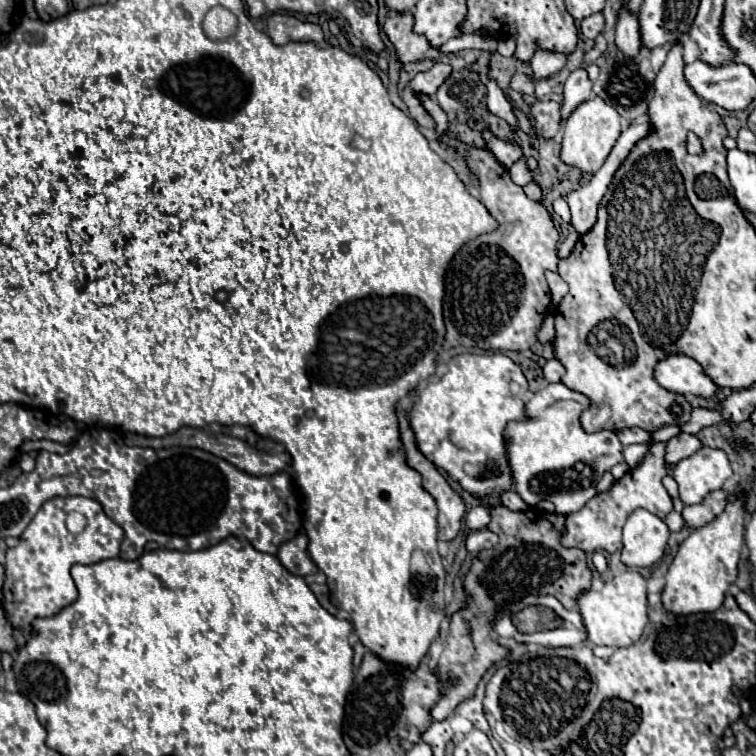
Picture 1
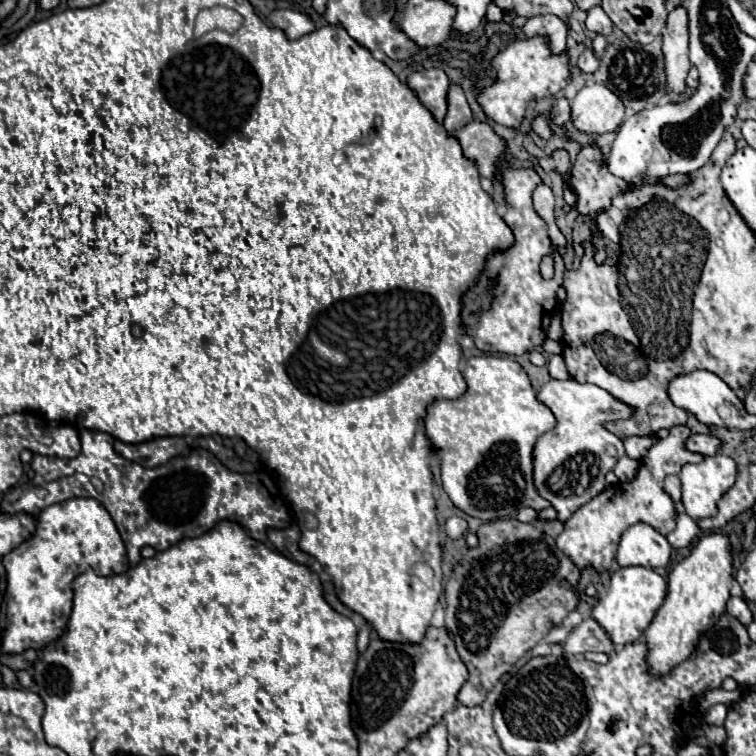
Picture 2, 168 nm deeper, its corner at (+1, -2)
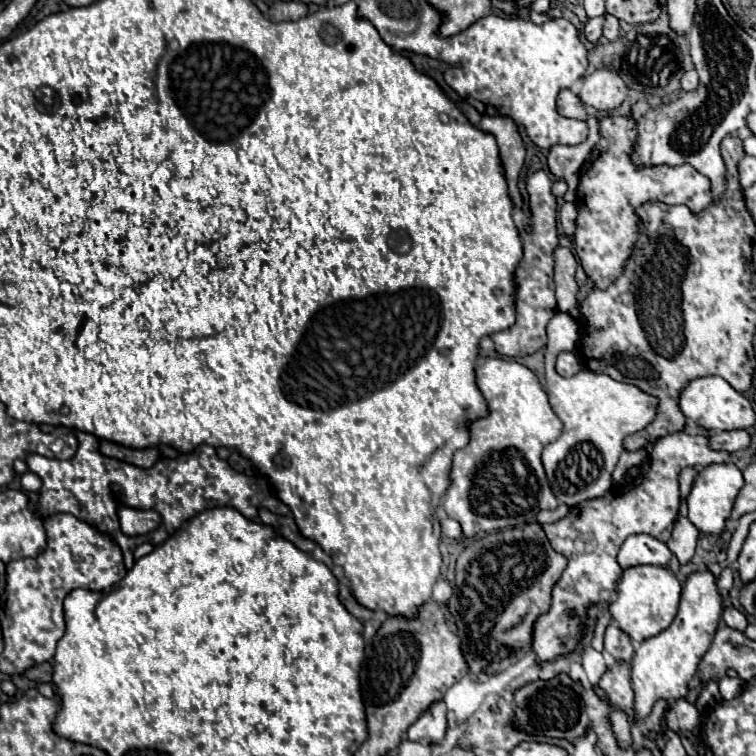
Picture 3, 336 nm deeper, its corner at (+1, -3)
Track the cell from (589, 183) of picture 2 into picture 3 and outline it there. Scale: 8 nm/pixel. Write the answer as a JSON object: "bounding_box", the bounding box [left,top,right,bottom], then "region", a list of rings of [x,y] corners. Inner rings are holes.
{"bounding_box":[575,117,713,287],"region":[[[605,117],[599,123],[599,141],[593,147],[591,159],[583,165],[579,175],[579,187],[577,187],[577,231],[575,231],[575,253],[581,259],[581,265],[585,273],[593,279],[597,287],[607,287],[621,275],[621,267],[625,259],[629,257],[629,251],[633,249],[633,243],[639,235],[637,229],[637,215],[635,209],[647,201],[661,201],[667,205],[687,205],[691,211],[703,211],[713,199],[711,199],[711,181],[695,171],[689,165],[681,167],[651,167],[645,171],[637,171],[633,163],[629,163],[629,147],[633,145],[633,139],[637,137],[635,121],[623,119],[623,117]]]}

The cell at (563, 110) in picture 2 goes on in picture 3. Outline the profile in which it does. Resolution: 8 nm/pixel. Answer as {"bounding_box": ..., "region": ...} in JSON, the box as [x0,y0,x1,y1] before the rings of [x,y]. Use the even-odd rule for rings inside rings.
{"bounding_box":[557,89,587,119],"region":[[[569,89],[561,91],[557,97],[557,111],[563,117],[571,117],[571,119],[587,119],[585,107],[581,107],[581,101],[577,95],[573,95]]]}

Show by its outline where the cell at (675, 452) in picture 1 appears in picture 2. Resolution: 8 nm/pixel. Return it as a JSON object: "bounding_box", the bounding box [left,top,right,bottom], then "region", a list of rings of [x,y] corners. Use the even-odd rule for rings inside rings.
{"bounding_box":[685,434,723,456],"region":[[[693,434],[693,436],[687,438],[685,444],[687,444],[689,450],[699,452],[703,456],[713,456],[723,446],[723,442],[717,436],[711,436],[711,434]]]}

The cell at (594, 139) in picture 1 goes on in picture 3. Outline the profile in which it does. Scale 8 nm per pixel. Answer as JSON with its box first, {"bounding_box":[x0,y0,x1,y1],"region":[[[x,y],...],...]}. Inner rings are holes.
{"bounding_box":[579,69,627,113],"region":[[[599,69],[583,79],[579,99],[585,107],[609,113],[621,107],[627,97],[627,87],[623,79],[611,69]]]}

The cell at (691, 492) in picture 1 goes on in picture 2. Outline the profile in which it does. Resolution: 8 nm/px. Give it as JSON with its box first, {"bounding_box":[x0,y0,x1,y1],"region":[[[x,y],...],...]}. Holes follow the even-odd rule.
{"bounding_box":[679,454,737,520],"region":[[[725,454],[709,456],[701,464],[685,464],[679,474],[679,478],[683,482],[683,498],[681,500],[685,506],[685,512],[695,520],[709,518],[709,516],[717,514],[717,502],[735,484],[735,476],[737,476],[737,464],[733,458],[729,458]]]}

